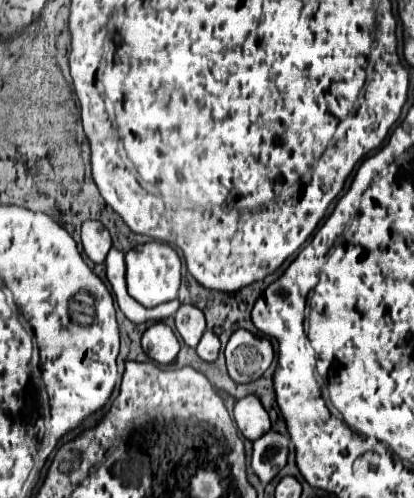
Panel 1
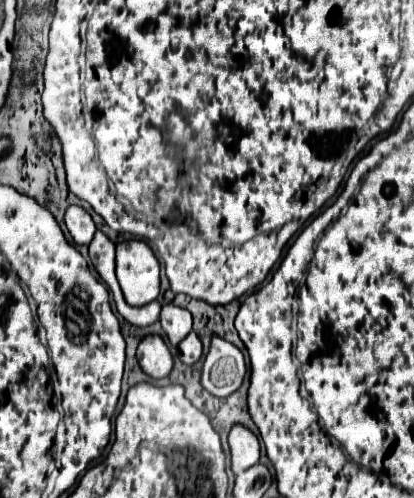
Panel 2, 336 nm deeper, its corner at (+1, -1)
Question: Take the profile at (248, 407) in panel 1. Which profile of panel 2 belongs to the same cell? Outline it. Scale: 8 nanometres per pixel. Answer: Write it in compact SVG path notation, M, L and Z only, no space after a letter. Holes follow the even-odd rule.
M234 424L228 436L230 442L230 454L232 454L232 472L240 474L246 468L254 466L260 460L260 444L256 434L242 426L242 424Z

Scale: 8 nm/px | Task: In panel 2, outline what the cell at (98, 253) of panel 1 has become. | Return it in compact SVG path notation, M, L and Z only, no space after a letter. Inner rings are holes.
M70 206L66 210L64 222L66 222L66 226L70 230L70 236L74 238L76 244L90 244L92 242L94 232L96 232L96 224L84 208Z

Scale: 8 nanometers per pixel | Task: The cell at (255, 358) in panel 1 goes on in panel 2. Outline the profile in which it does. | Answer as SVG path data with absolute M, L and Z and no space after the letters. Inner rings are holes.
M214 336L202 368L202 386L214 396L230 396L246 376L244 354L228 340Z

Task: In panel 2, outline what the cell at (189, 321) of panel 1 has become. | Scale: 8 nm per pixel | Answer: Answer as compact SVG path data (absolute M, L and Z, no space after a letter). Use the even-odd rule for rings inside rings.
M166 304L160 314L160 324L172 346L178 346L192 330L192 314L174 304Z

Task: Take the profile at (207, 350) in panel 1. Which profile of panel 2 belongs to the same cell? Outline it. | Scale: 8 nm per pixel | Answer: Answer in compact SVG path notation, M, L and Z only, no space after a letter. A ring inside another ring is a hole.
M190 332L190 334L180 342L178 350L180 350L180 360L182 360L184 364L196 364L196 362L200 360L200 356L202 356L202 342L200 342L200 338L198 338L194 332Z

